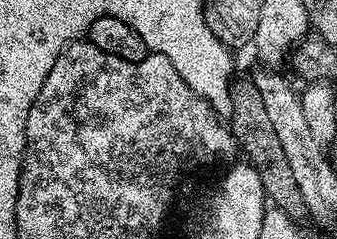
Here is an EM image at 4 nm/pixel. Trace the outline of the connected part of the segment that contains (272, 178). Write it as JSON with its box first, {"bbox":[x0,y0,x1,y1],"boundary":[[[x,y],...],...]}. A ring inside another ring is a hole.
{"bbox":[228,77,308,220],"boundary":[[[238,77],[230,84],[230,96],[232,109],[228,116],[229,124],[232,126],[234,138],[238,140],[241,154],[245,156],[250,166],[256,169],[256,173],[260,173],[260,185],[267,200],[284,213],[291,215],[293,219],[305,220],[308,212],[304,205],[304,196],[296,185],[296,176],[292,174],[292,165],[284,153],[284,148],[280,146],[280,137],[276,137],[276,129],[272,129],[272,121],[268,121],[260,89],[256,89],[253,78]]]}

